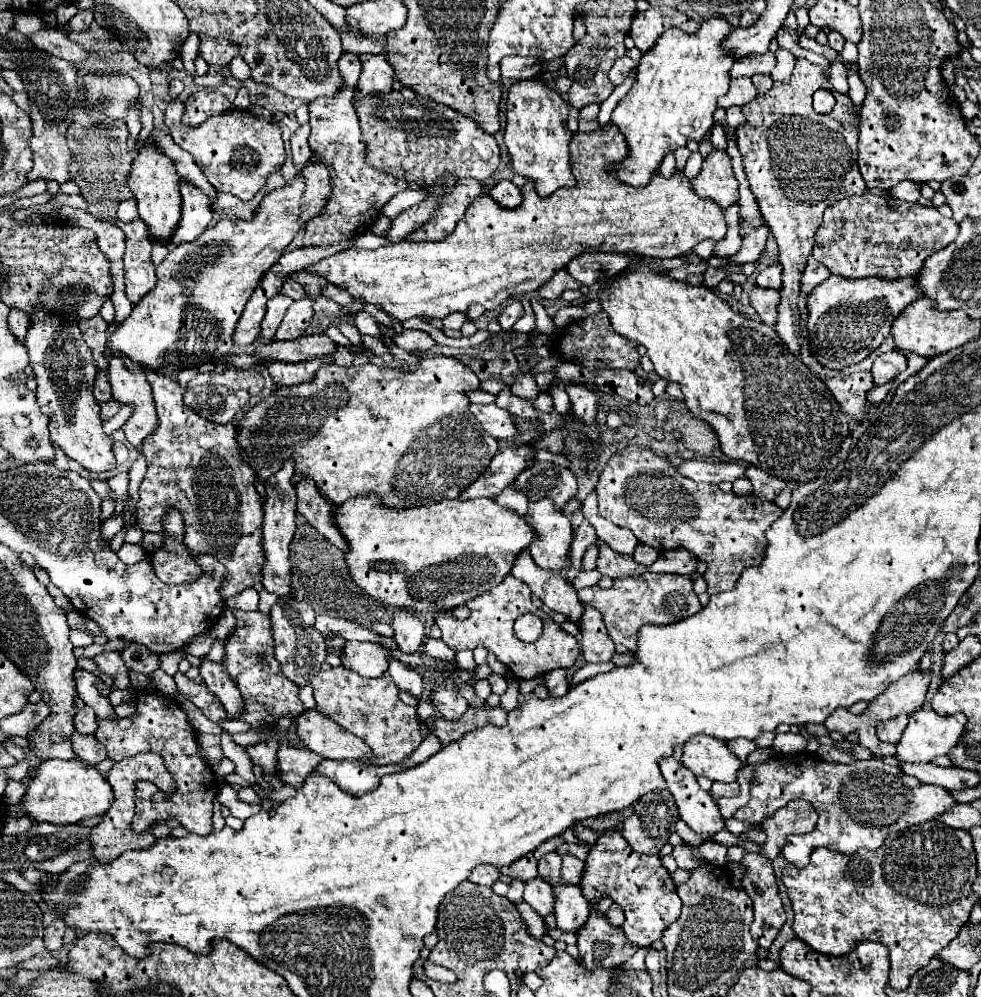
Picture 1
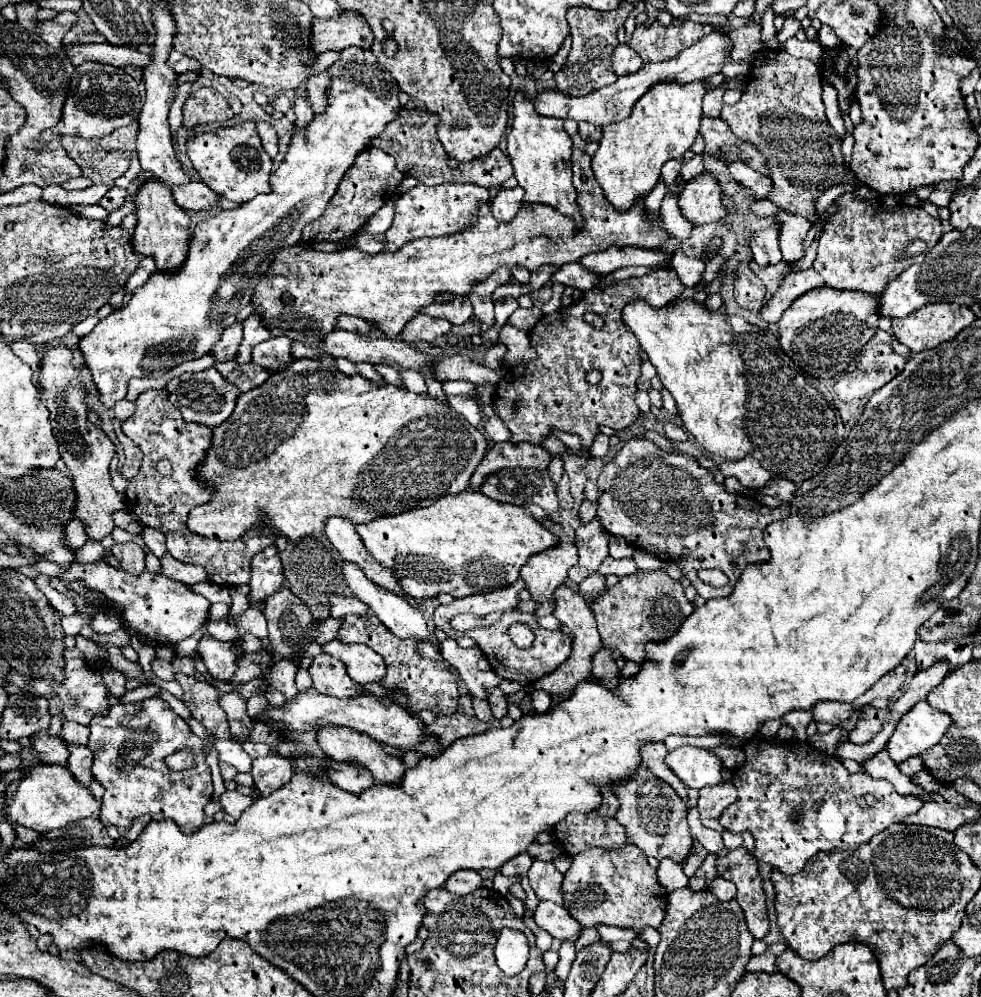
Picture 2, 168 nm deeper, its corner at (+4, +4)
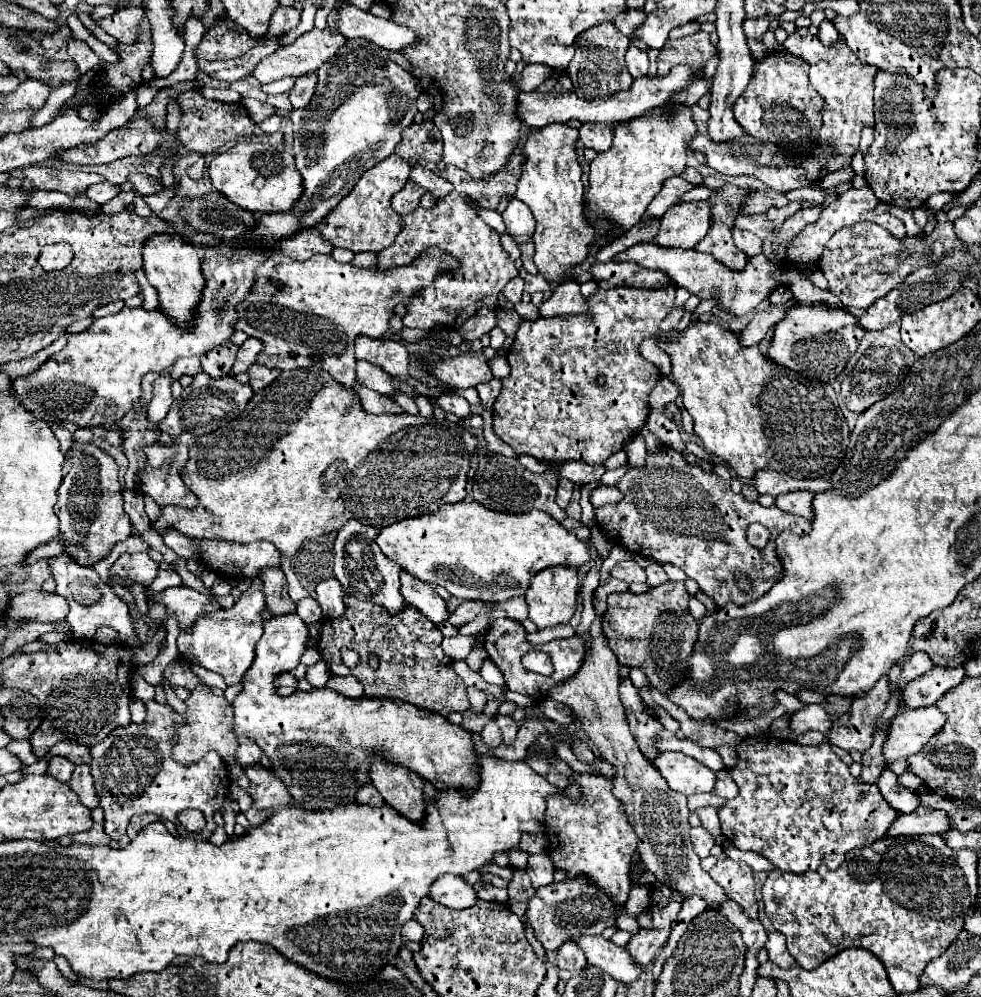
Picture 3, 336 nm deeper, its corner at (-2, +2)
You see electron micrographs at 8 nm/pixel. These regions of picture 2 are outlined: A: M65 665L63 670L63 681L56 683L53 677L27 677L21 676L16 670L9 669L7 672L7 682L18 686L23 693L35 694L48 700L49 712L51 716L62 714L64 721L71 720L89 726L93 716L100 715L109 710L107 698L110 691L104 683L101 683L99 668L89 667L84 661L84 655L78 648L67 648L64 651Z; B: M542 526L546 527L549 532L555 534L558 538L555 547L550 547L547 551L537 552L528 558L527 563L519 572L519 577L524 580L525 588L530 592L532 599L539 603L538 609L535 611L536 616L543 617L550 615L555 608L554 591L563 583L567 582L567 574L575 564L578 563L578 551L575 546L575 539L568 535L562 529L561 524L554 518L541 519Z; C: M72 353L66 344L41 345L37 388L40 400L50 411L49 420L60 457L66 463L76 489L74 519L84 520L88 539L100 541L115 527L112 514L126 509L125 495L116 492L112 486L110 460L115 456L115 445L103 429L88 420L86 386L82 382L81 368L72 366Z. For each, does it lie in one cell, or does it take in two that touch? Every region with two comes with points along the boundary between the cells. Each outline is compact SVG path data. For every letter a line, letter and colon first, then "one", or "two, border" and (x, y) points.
A: one
B: one
C: one

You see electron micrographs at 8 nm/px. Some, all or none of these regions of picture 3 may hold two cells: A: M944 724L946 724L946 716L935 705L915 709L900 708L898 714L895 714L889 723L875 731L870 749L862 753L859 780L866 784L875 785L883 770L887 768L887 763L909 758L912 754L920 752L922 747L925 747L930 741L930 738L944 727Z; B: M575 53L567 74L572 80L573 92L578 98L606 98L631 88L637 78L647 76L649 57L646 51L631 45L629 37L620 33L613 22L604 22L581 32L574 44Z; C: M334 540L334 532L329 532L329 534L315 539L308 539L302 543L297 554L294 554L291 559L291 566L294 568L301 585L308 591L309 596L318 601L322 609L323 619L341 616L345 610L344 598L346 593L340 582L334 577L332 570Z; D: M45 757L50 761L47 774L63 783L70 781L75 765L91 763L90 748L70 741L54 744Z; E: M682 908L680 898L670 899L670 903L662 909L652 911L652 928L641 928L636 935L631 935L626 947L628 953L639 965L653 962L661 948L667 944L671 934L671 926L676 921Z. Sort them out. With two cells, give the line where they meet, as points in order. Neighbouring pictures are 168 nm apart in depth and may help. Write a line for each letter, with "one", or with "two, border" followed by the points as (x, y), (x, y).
A: two, border (888, 723), (885, 740), (881, 748), (881, 753), (887, 762)
B: two, border (630, 44), (624, 54), (624, 63), (627, 71), (634, 79)
C: two, border (333, 577), (323, 579), (315, 587), (315, 598)
D: two, border (49, 759), (53, 756), (60, 756), (69, 759), (75, 764)
E: one

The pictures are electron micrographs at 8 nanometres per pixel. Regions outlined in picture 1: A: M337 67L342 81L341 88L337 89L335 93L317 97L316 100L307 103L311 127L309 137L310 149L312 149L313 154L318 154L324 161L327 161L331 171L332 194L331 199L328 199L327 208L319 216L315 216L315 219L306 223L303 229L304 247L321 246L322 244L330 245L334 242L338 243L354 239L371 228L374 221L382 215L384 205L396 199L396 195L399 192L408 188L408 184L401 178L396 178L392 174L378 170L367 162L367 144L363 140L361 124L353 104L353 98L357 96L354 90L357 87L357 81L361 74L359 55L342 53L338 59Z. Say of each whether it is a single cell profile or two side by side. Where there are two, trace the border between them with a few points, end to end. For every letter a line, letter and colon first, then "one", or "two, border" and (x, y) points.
A: one

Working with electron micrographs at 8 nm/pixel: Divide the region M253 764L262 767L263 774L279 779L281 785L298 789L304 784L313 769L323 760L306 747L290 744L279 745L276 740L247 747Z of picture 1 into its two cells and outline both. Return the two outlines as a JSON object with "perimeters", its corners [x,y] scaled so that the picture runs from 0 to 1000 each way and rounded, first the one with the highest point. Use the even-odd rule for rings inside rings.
{"perimeters":[[[[273,742],[266,746],[252,749],[253,757],[257,761],[258,766],[267,769],[268,776],[273,776],[276,780],[282,780],[281,772],[281,754],[283,754],[284,744],[281,742]]],[[[287,746],[281,754],[280,777],[286,787],[304,791],[327,762],[328,758],[322,757],[312,749]]]]}

